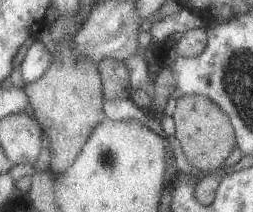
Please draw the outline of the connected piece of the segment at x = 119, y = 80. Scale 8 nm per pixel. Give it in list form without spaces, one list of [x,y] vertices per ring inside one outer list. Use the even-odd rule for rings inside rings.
[[[103,59],[97,65],[104,100],[130,98],[132,88],[124,59]]]

